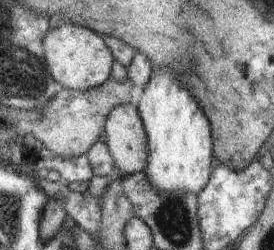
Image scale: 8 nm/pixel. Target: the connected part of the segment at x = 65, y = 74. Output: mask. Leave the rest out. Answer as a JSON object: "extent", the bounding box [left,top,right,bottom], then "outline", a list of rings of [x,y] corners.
{"extent":[43,25,114,91],"outline":[[[62,25],[58,29],[48,31],[46,39],[43,42],[45,52],[45,61],[49,66],[49,72],[56,84],[61,88],[69,88],[72,90],[88,91],[99,89],[103,84],[111,78],[112,65],[114,59],[112,53],[104,39],[100,35],[96,35],[90,29],[78,27],[78,25]]]}

